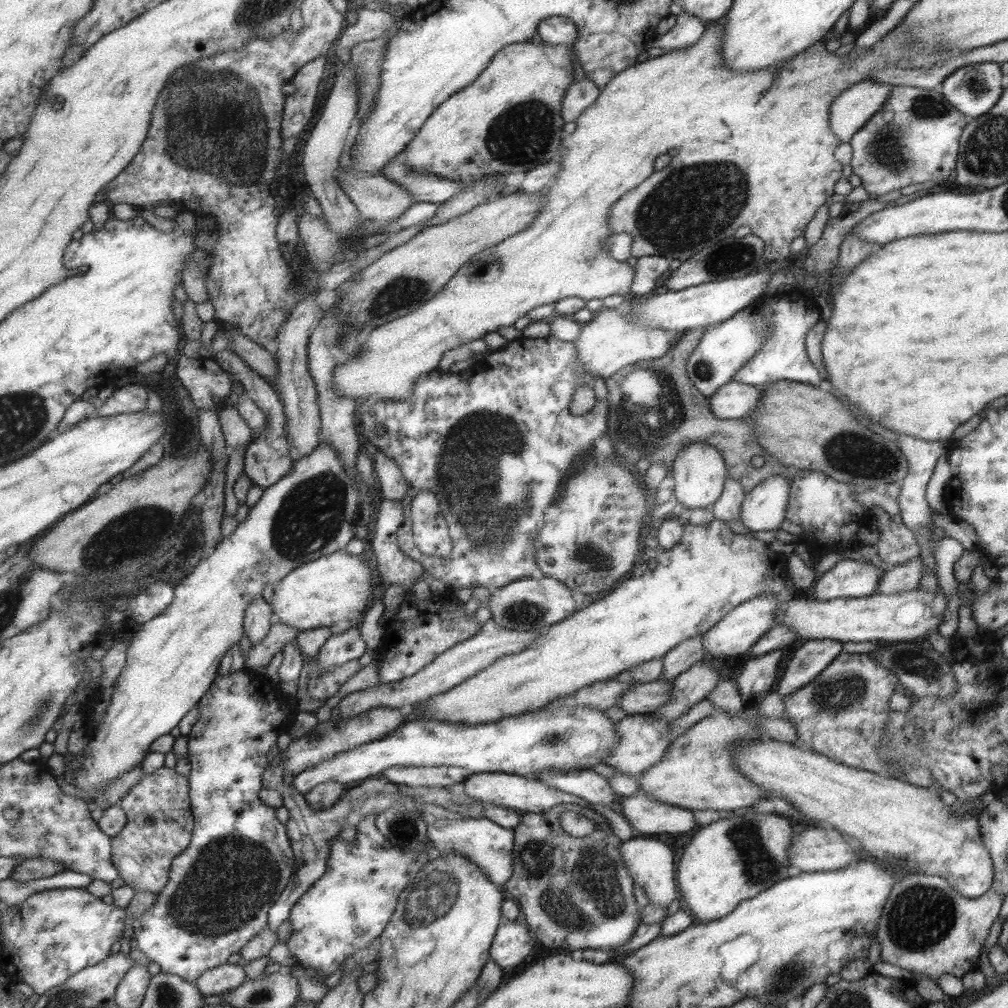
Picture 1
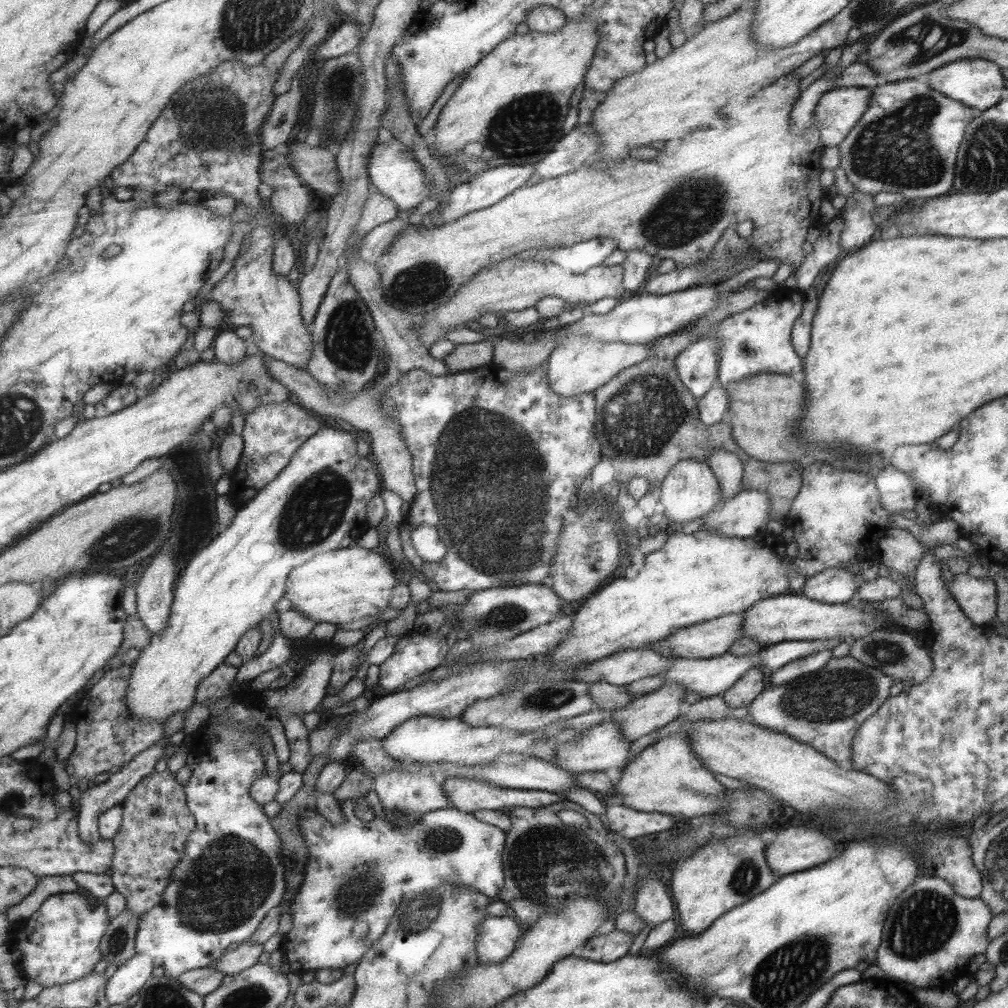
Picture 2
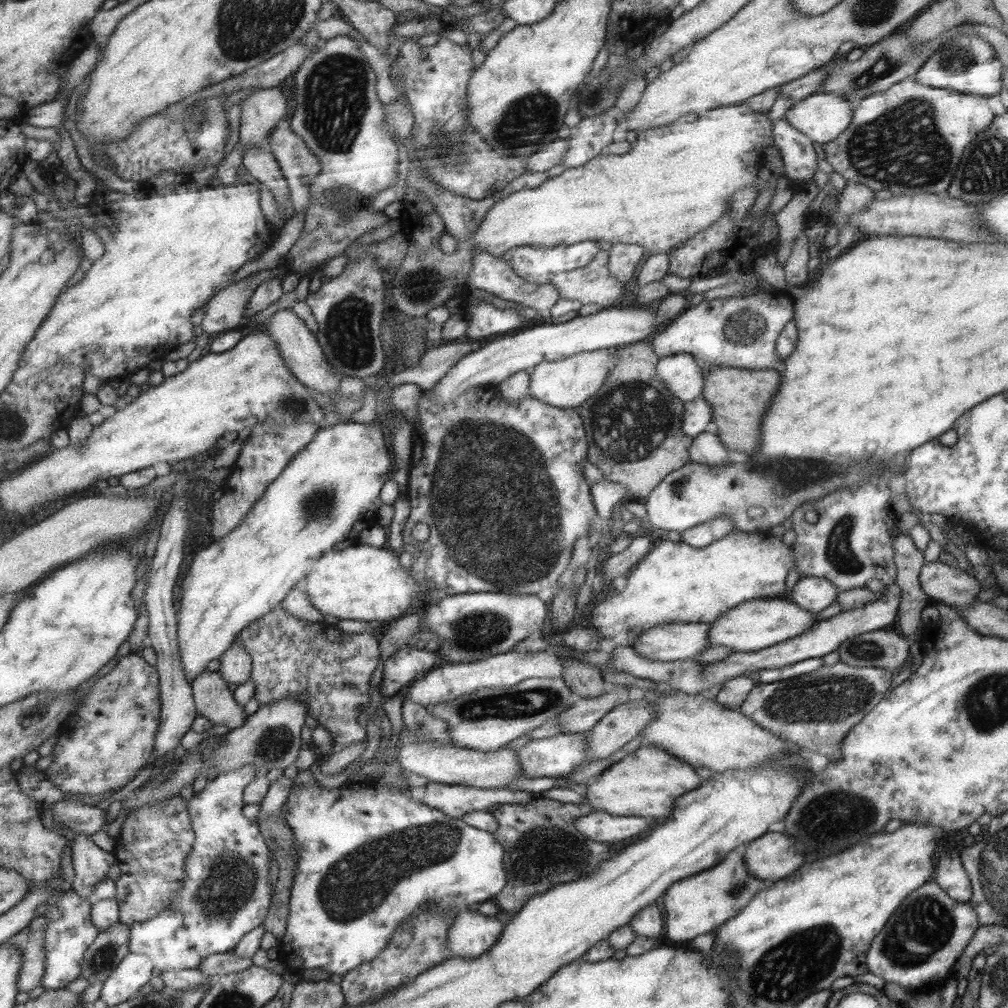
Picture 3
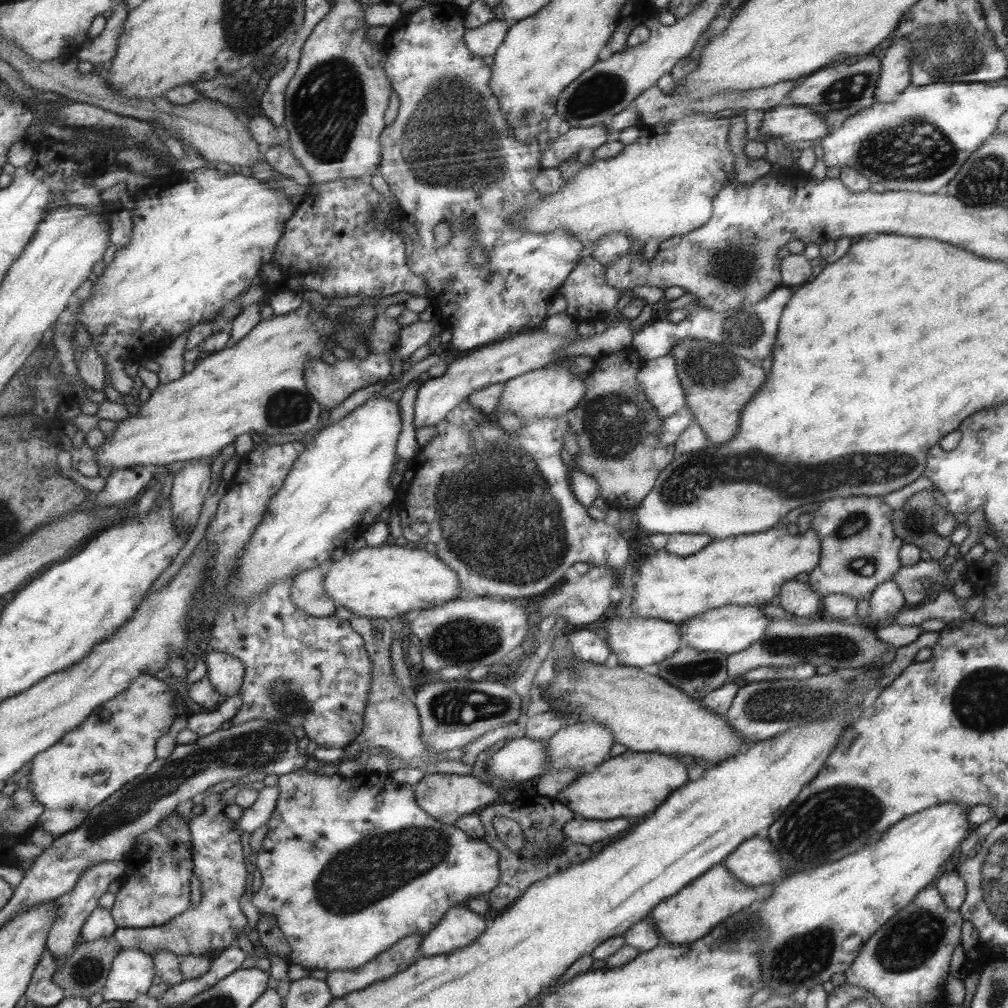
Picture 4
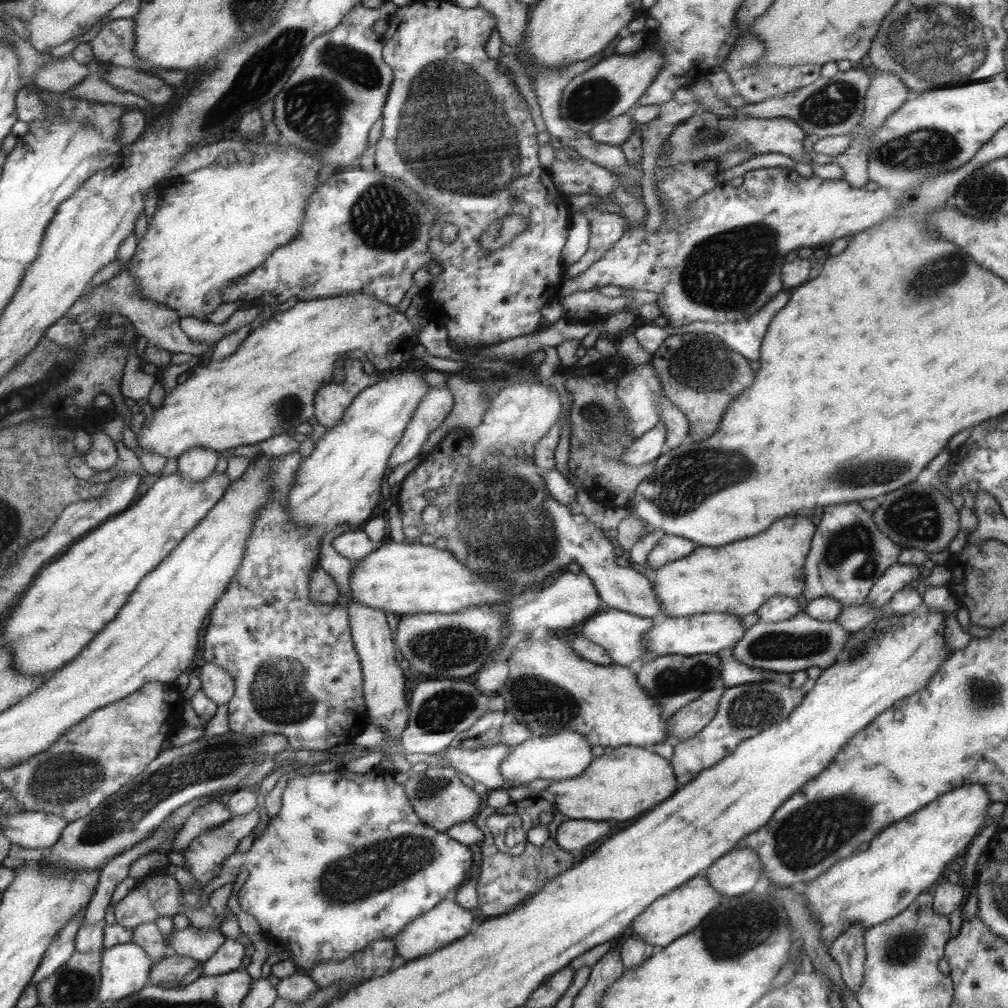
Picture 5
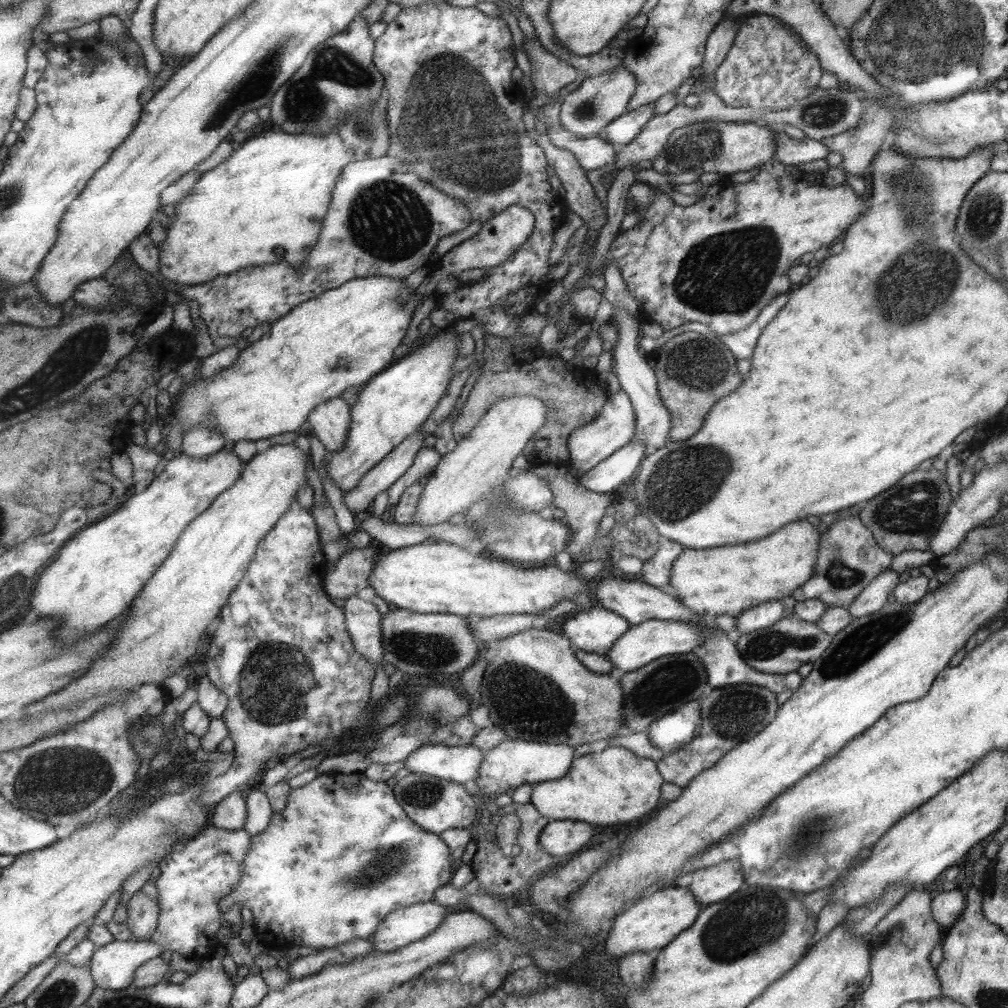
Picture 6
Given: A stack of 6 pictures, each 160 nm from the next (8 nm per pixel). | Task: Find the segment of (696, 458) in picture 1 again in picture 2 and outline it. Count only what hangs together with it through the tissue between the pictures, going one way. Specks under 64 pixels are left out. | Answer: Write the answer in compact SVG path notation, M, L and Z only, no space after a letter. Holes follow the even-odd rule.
M691 458L679 460L675 466L672 466L656 492L657 499L659 499L659 510L662 510L664 517L669 521L669 526L675 522L683 524L683 522L697 520L707 515L707 512L721 501L719 483L710 472L710 468L704 461Z

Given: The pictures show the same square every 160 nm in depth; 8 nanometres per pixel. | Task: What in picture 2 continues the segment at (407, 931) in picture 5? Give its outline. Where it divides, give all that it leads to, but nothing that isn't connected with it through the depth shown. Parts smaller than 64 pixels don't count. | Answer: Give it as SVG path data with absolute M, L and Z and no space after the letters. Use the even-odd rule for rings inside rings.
M487 916L478 922L474 936L474 949L481 965L498 963L515 946L523 925L510 916Z

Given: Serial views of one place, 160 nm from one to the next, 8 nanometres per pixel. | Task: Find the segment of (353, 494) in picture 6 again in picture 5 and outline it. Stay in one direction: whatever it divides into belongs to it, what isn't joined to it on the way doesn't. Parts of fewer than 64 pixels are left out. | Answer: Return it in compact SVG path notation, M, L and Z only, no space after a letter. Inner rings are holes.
M446 385L441 389L430 387L404 428L399 442L393 447L386 462L387 472L422 453L421 446L425 444L429 433L441 424L452 409L453 403L453 397Z

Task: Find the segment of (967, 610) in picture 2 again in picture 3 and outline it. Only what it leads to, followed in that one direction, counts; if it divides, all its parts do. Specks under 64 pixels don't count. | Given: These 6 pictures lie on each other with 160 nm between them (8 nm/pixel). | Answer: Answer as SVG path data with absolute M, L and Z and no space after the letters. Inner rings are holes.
M924 562L919 571L919 582L921 590L933 603L944 603L955 608L970 606L975 602L976 593L981 590L975 579L975 574L961 571L957 567L948 566L941 562Z

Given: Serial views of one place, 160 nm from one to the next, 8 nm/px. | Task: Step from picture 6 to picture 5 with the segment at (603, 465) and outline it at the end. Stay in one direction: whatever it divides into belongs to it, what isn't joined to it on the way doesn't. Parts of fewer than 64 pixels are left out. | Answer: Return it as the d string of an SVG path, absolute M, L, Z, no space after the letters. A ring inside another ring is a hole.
M657 424L653 428L644 432L641 436L632 440L632 443L625 447L622 455L619 455L618 460L622 460L623 464L626 466L639 466L651 463L662 453L662 444L665 438L664 426L662 424Z

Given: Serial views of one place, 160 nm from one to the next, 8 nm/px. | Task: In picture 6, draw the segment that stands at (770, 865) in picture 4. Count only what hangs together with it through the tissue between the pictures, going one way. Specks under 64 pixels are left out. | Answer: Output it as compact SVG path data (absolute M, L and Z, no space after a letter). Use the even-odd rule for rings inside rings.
M738 860L701 868L691 873L688 891L700 904L710 905L737 892L744 882Z

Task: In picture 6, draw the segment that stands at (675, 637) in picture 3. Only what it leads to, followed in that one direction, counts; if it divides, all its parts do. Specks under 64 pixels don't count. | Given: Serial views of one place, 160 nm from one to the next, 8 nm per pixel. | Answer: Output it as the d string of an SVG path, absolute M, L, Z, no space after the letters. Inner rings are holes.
M588 606L573 611L567 618L562 618L563 635L571 640L571 650L593 652L605 655L618 636L627 632L629 625L622 616L606 608Z

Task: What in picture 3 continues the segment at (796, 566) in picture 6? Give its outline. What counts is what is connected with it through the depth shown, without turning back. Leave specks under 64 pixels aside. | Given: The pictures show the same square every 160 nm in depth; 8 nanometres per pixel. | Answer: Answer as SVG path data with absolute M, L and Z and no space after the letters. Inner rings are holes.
M735 531L714 540L711 544L701 548L693 548L688 544L681 541L669 541L666 538L656 542L652 547L652 550L643 556L643 559L637 563L633 568L629 570L626 576L626 585L622 591L609 592L603 600L593 603L590 612L591 626L587 629L588 633L593 633L601 639L611 639L613 636L619 633L627 633L631 631L633 633L641 634L641 632L647 632L649 628L663 624L671 623L713 623L715 618L722 612L728 611L730 608L737 606L737 604L753 600L753 599L767 599L782 596L782 592L785 592L785 576L787 572L793 567L793 552L791 552L791 546L784 544L781 541L779 531L766 531L763 534L749 534L749 532Z

